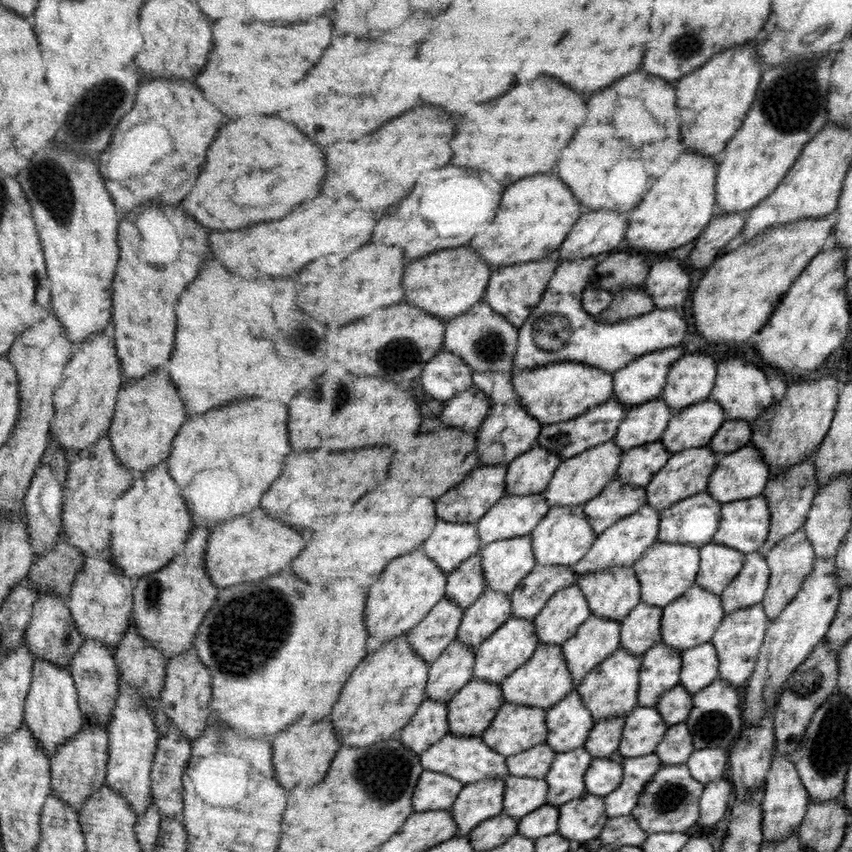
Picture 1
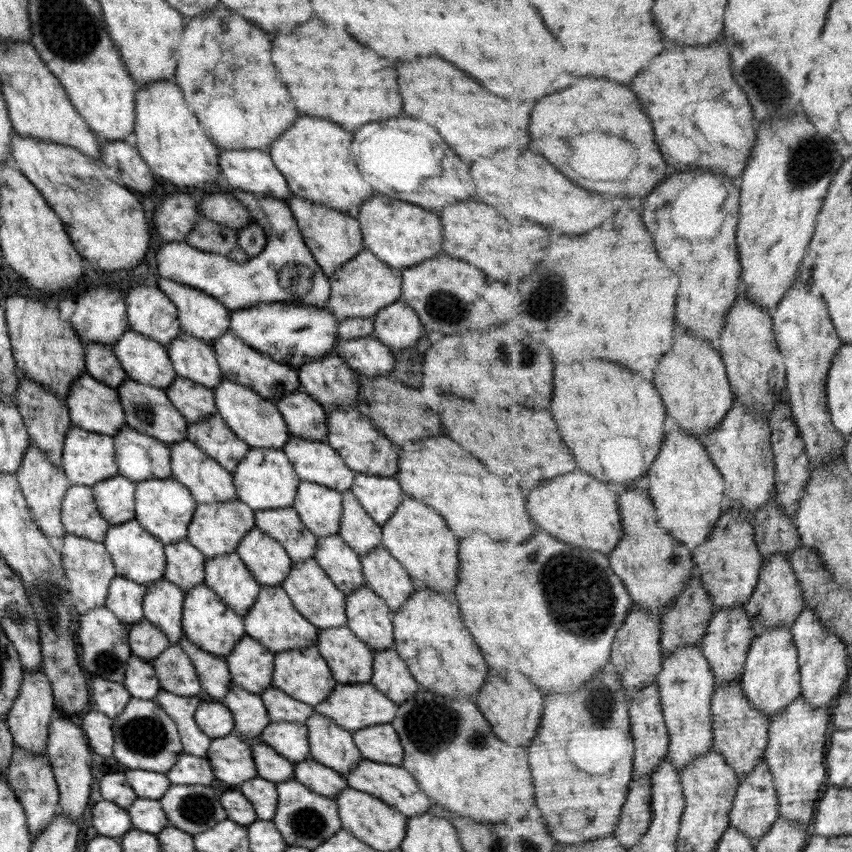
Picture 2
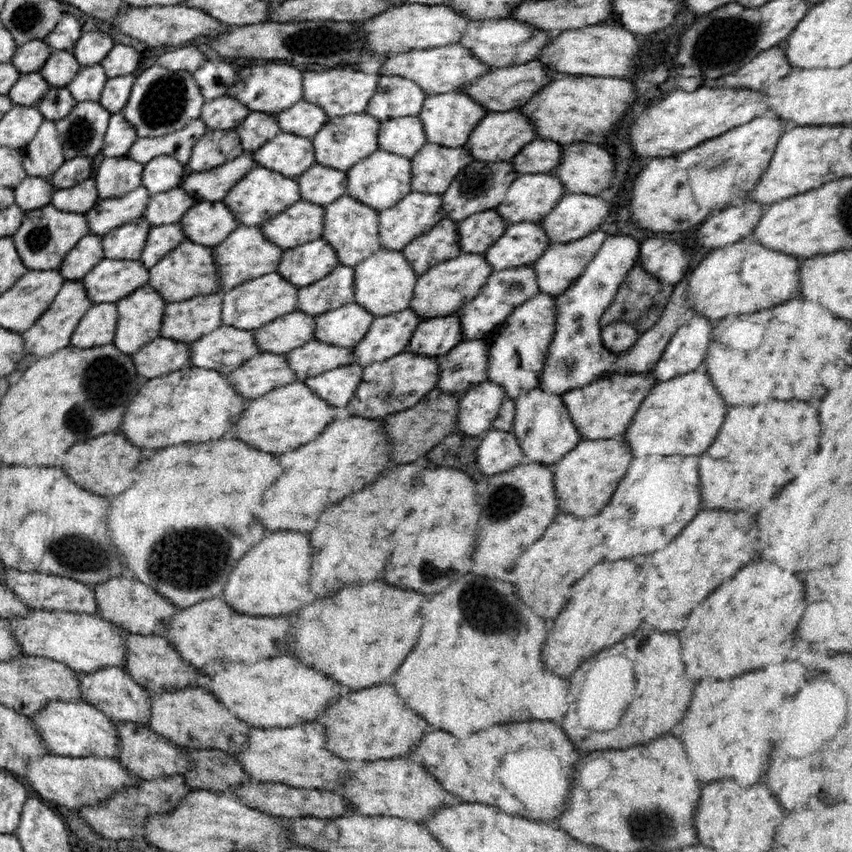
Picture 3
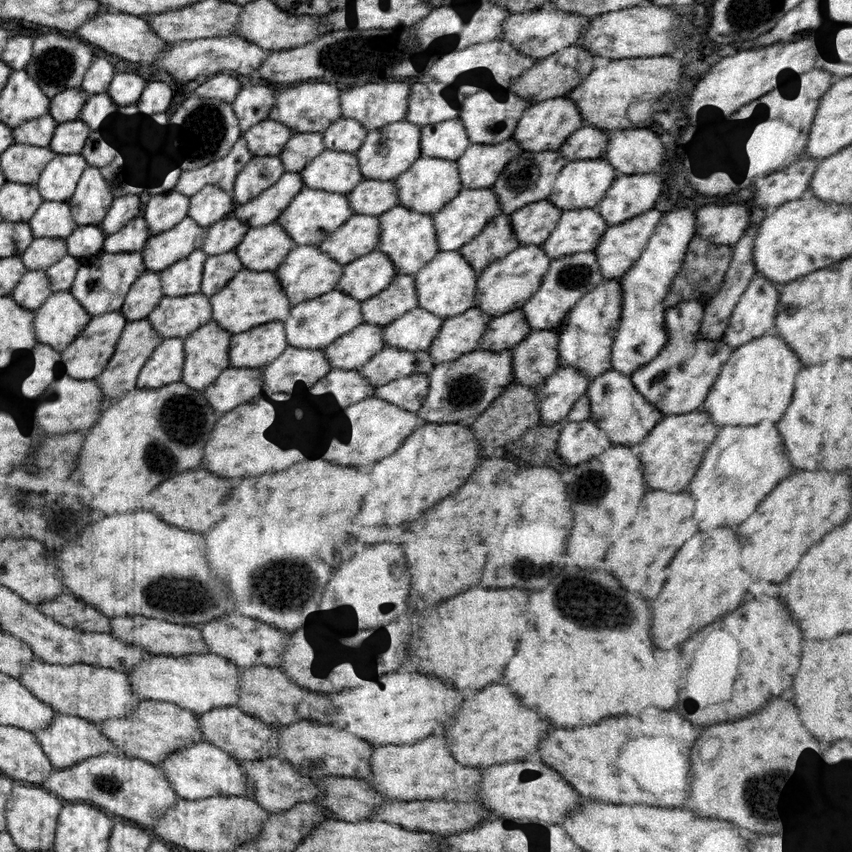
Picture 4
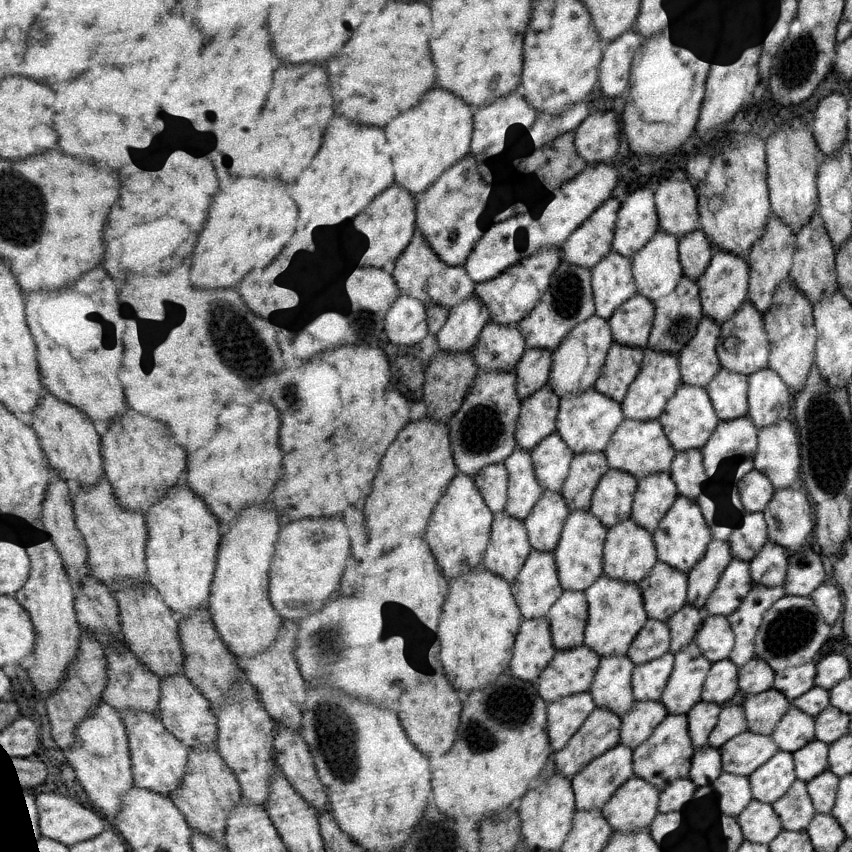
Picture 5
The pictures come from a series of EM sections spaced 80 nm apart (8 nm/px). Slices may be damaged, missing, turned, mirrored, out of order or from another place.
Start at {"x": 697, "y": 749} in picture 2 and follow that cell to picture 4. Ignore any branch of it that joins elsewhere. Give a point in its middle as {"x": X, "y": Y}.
{"x": 197, "y": 684}

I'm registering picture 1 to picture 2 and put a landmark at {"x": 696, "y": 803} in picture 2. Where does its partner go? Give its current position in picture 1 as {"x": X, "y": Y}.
{"x": 116, "y": 827}

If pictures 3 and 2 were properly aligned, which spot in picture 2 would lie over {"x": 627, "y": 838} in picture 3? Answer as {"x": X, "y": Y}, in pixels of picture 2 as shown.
{"x": 736, "y": 97}

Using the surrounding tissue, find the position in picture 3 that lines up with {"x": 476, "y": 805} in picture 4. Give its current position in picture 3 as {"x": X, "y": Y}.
{"x": 357, "y": 800}

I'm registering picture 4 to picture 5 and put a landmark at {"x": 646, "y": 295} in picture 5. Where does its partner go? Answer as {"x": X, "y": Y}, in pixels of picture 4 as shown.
{"x": 562, "y": 200}

